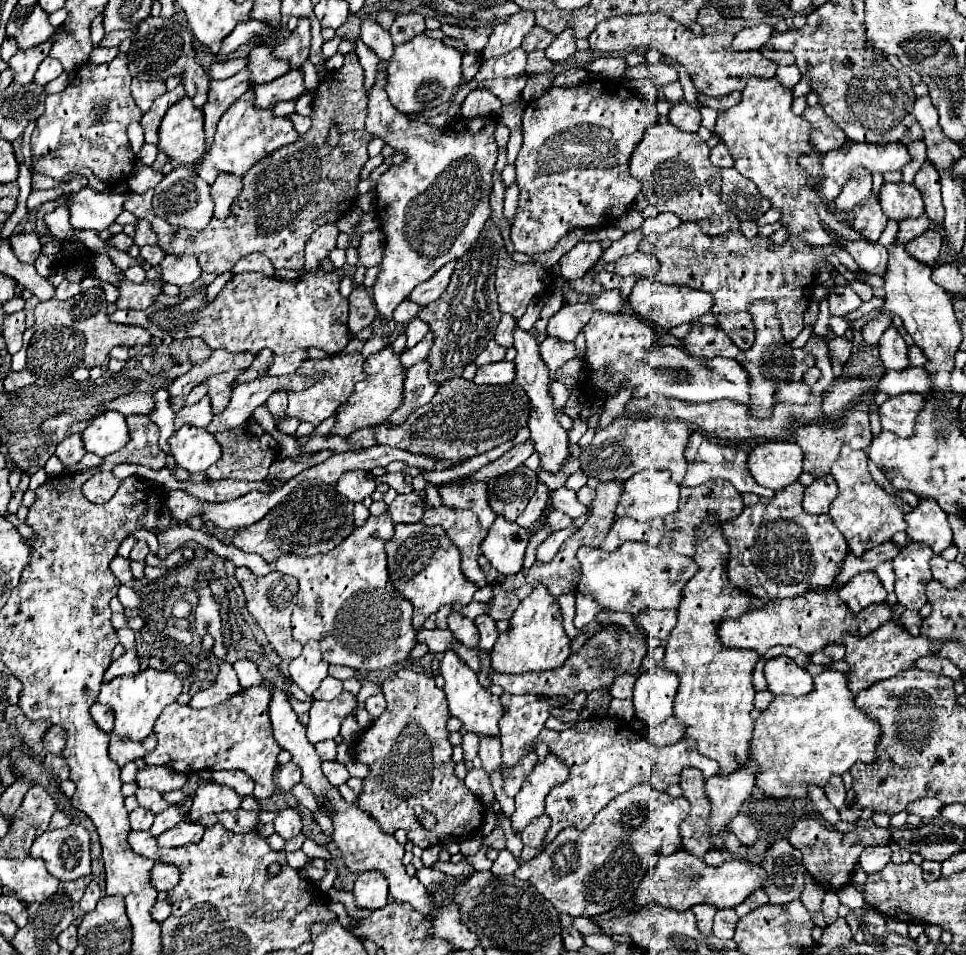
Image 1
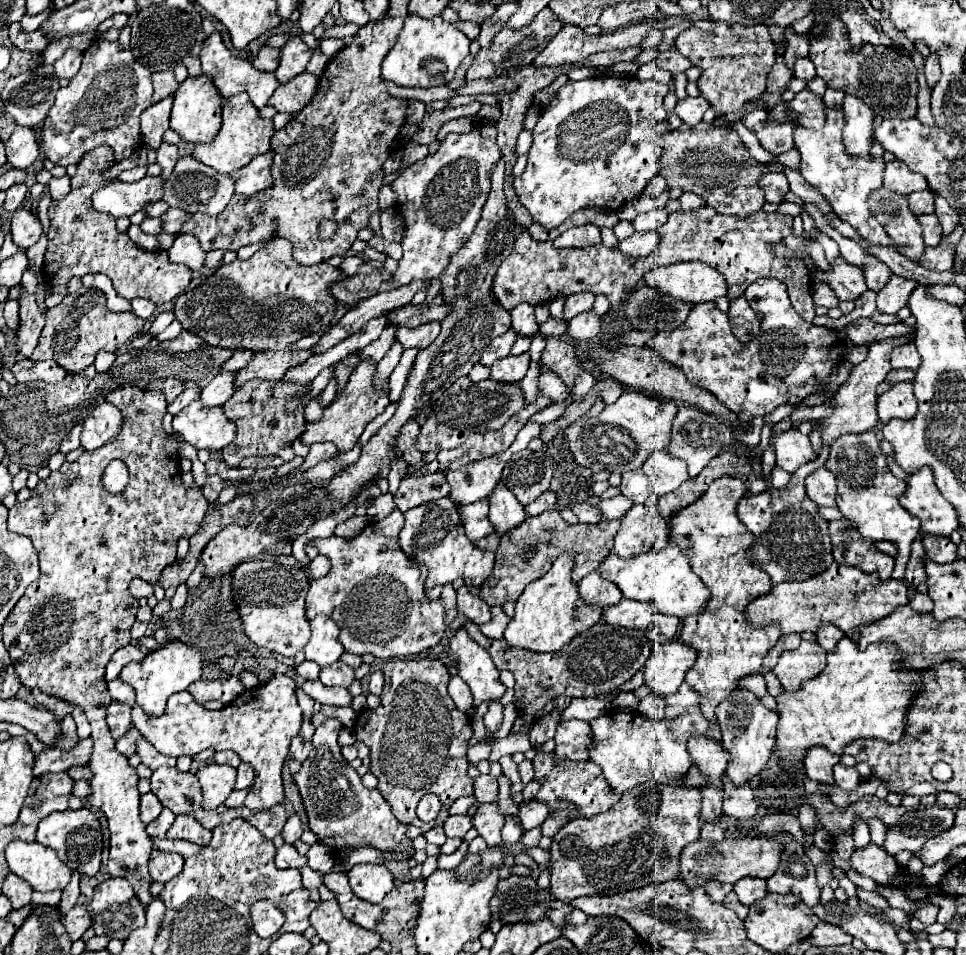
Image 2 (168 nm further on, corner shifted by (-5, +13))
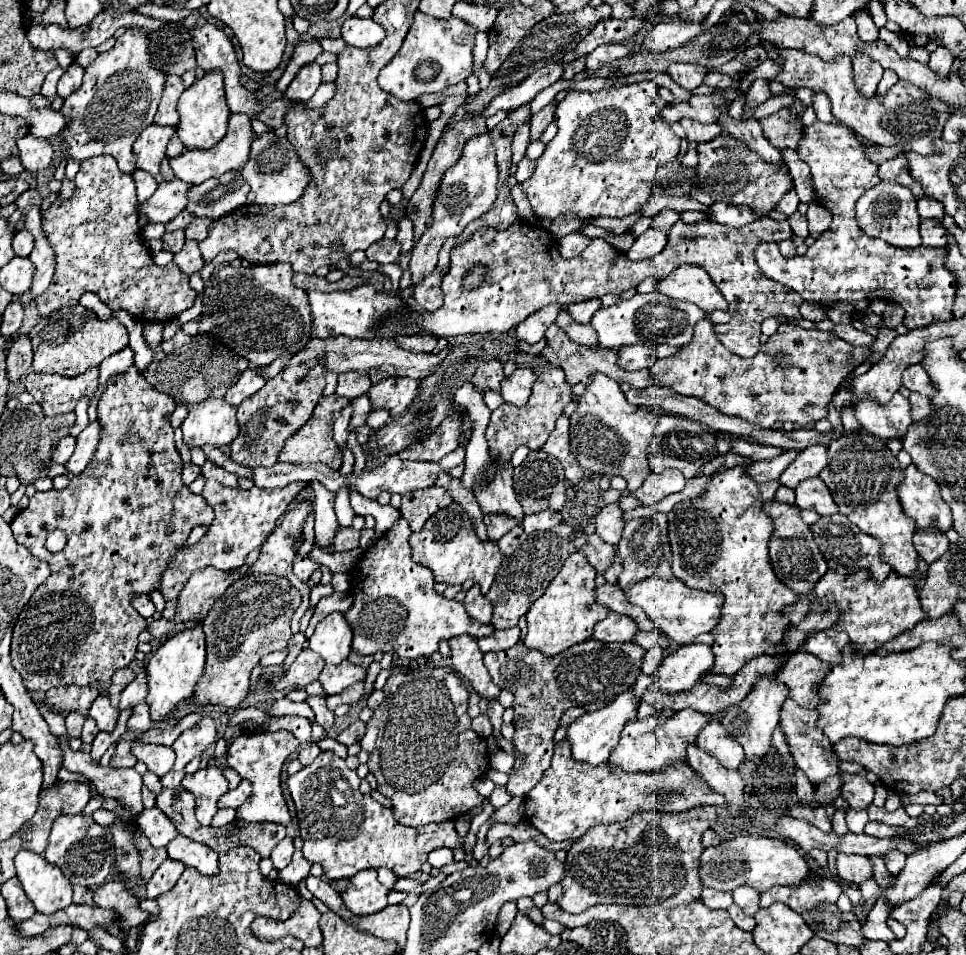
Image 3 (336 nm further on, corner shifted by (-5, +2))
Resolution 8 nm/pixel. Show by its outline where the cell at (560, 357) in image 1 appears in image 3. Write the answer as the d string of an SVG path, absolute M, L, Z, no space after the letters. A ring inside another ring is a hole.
M652 291L646 295L634 295L632 299L620 301L608 309L600 307L594 313L590 325L594 327L594 331L598 335L600 347L614 349L614 347L634 345L634 343L648 345L648 347L656 347L660 343L666 343L666 345L680 347L692 339L694 325L704 317L708 317L708 315L700 307L696 307L694 303L668 299L660 291Z

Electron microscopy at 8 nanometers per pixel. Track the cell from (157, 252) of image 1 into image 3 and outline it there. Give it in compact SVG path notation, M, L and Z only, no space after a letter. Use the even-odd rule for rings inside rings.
M178 229L178 231L172 231L172 233L164 233L162 241L164 241L164 251L178 253L178 251L182 249L182 245L184 245L184 241L186 241L186 239L184 239L182 229Z

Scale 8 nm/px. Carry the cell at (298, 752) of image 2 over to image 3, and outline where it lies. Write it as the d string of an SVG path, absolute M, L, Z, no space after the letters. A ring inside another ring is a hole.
M306 743L306 745L298 751L298 759L300 759L302 765L310 765L310 763L318 757L318 753L320 753L320 749L318 749L316 743Z

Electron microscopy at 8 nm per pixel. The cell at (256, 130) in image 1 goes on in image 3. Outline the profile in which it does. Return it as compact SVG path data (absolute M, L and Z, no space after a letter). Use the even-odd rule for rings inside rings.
M236 113L236 115L230 115L230 121L228 121L228 133L224 135L224 139L204 151L204 153L194 153L192 149L186 149L182 155L170 159L170 167L174 171L174 175L186 183L202 183L210 177L220 177L228 171L236 171L236 169L242 169L248 159L250 159L250 147L254 143L254 139L258 139L258 135L252 131L250 127L250 117L244 115L244 113Z

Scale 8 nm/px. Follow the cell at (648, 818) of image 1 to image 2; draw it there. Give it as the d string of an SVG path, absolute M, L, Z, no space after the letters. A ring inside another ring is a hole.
M654 780L638 784L636 788L622 794L622 800L604 814L594 818L578 818L566 824L550 846L552 852L552 896L558 900L574 900L580 896L604 896L620 894L626 890L642 888L648 884L660 884L678 878L680 874L680 852L686 844L700 838L700 808L702 796L698 788L656 784Z

